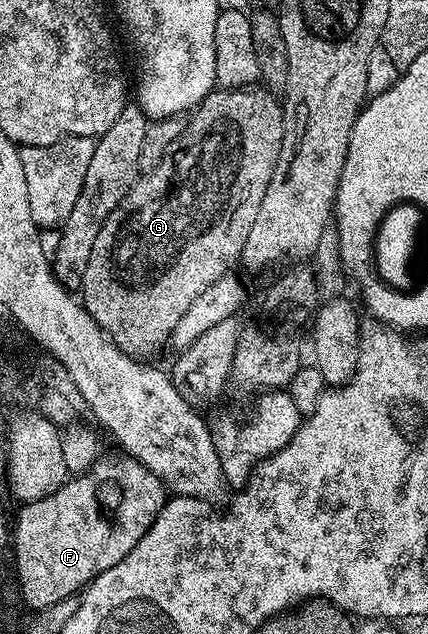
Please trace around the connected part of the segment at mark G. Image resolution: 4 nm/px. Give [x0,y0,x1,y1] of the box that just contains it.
[80,86,286,358]

